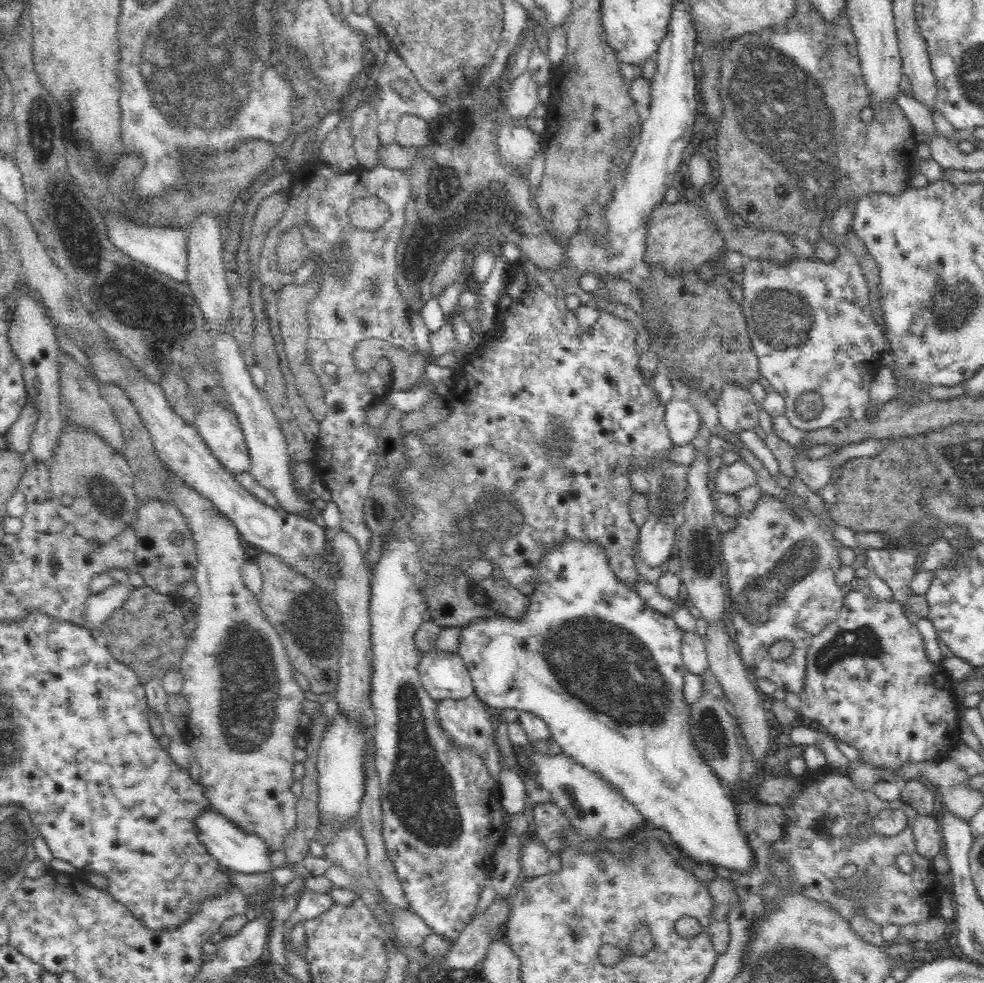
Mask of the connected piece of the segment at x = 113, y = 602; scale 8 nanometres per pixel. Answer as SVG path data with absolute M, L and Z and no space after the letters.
M114 580L104 590L90 596L86 615L92 621L92 626L98 627L102 620L110 616L110 613L120 608L134 589L132 583L124 584L124 582Z

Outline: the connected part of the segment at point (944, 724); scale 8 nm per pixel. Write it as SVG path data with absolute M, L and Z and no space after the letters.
M859 590L850 591L846 598L840 614L828 625L825 626L818 634L810 638L805 646L805 677L802 684L802 690L797 693L800 697L799 713L802 718L811 718L816 720L822 731L827 731L840 742L847 742L862 752L862 758L872 761L880 766L895 767L900 763L908 761L938 759L948 756L950 750L956 748L961 741L961 732L959 730L960 705L955 702L954 693L950 691L950 686L942 682L942 670L938 670L938 664L928 655L926 647L926 638L914 624L898 600L892 598L880 598L878 594L866 594Z

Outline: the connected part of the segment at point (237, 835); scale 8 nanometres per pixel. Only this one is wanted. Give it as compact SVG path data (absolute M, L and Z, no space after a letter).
M202 805L194 813L192 822L196 838L218 865L248 874L270 874L275 869L272 859L266 854L263 842L257 836L246 834L210 805Z

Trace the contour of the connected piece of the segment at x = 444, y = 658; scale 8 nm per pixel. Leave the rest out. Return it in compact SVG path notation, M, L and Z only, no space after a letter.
M436 648L429 650L421 656L420 671L423 686L433 699L466 699L474 692L469 672L457 652L442 652Z

